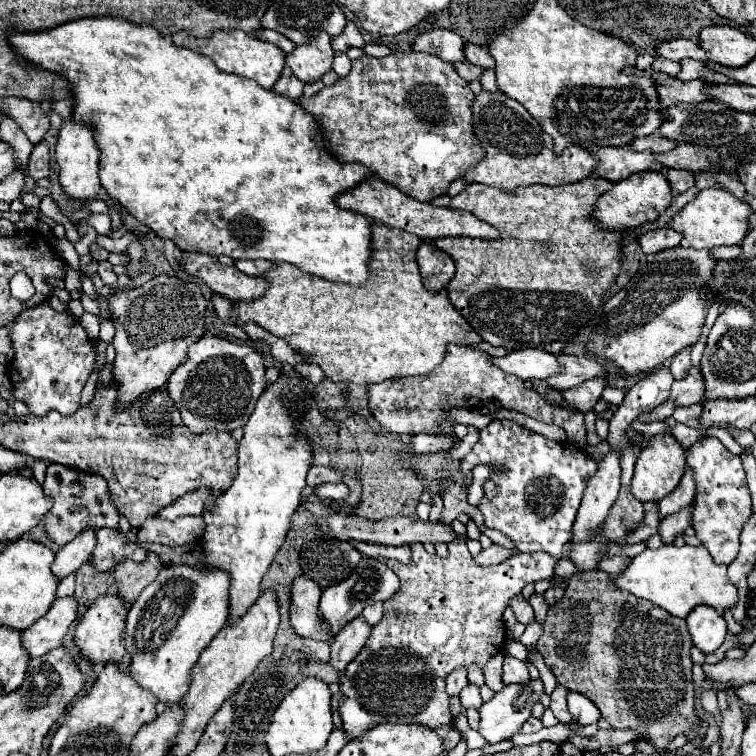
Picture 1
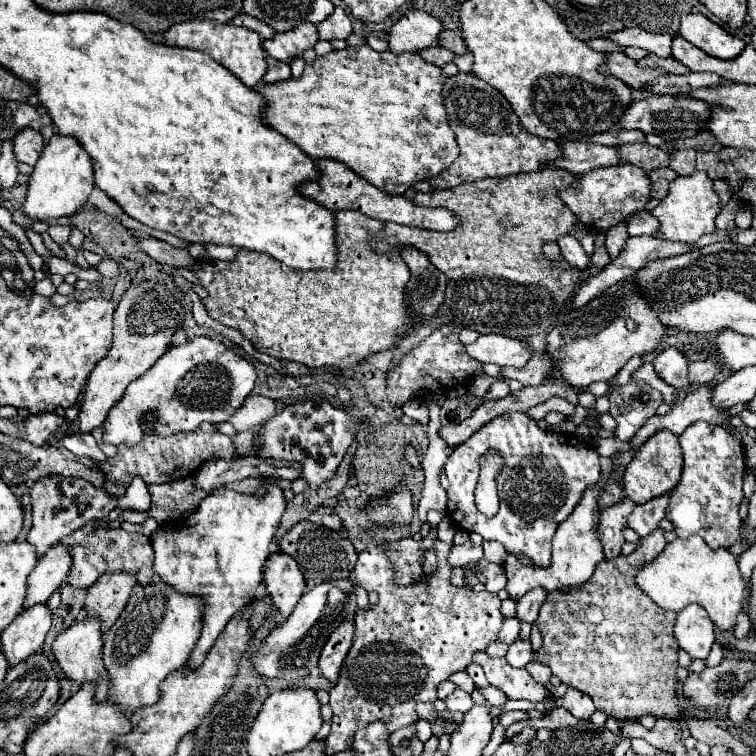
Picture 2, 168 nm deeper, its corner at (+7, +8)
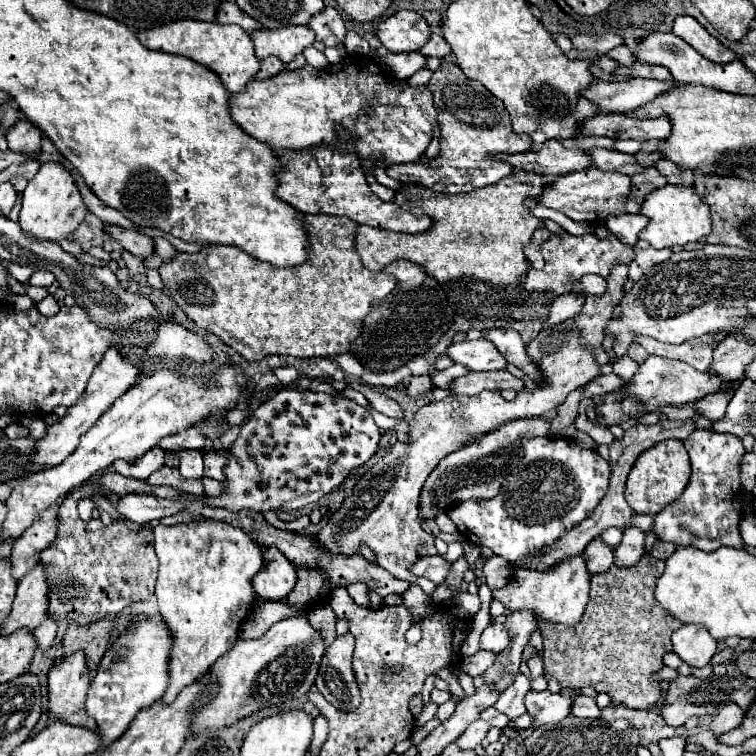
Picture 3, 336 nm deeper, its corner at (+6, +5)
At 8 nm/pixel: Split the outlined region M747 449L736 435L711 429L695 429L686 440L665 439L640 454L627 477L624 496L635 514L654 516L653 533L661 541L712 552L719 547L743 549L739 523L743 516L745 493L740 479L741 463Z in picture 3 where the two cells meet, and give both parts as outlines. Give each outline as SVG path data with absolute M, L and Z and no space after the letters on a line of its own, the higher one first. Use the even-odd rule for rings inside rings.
M695 429L683 440L683 444L691 464L688 484L676 501L666 505L654 516L653 533L661 541L670 541L683 547L697 547L706 552L716 551L723 546L743 549L745 543L739 528L745 499L740 483L740 464L747 453L743 442L731 433Z
M665 439L636 459L625 483L625 499L635 514L656 516L682 495L690 475L691 464L683 441Z

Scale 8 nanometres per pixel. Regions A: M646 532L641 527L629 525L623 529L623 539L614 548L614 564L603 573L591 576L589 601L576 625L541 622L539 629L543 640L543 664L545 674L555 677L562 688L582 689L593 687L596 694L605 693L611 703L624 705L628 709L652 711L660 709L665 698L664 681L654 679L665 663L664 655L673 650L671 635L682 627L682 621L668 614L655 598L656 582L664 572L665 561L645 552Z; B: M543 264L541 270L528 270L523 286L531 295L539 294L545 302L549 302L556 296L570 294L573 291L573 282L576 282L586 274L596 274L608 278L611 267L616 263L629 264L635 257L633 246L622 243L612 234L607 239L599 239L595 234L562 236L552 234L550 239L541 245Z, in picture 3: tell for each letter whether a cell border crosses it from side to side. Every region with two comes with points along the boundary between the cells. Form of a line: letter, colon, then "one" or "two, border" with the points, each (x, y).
A: two, border (646, 553), (631, 566), (618, 566), (614, 564)
B: one

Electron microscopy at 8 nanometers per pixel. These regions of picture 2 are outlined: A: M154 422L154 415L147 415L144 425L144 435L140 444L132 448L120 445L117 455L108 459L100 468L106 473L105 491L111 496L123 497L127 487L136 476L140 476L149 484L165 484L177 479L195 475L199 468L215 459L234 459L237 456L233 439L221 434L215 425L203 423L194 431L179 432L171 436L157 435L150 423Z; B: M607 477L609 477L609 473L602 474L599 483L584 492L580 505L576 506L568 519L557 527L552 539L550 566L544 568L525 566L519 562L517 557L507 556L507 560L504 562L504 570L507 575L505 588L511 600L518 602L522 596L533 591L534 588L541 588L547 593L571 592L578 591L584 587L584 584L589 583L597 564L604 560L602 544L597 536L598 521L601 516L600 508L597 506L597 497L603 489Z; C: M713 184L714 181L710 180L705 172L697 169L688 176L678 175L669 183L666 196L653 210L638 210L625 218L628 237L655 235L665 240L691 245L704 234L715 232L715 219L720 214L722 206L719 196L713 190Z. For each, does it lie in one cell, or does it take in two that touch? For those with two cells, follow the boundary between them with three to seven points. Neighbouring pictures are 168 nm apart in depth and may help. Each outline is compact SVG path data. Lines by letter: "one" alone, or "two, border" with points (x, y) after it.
A: one
B: one
C: two, border (650, 211), (658, 224), (654, 234)

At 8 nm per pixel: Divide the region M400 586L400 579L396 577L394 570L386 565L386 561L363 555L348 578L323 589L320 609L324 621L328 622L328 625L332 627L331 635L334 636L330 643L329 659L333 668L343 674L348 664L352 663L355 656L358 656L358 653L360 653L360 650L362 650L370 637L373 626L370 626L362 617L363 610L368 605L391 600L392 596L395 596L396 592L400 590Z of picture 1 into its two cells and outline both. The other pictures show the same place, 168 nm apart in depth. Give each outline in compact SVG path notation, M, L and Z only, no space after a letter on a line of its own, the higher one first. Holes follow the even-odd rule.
M363 555L348 578L323 589L320 600L321 616L332 627L331 635L338 634L350 620L361 616L368 605L391 600L400 590L400 586L400 579L396 577L394 570L386 565L386 561Z
M358 616L343 627L338 634L334 635L330 646L330 663L340 673L346 671L348 664L358 656L364 644L370 637L372 627L364 618Z

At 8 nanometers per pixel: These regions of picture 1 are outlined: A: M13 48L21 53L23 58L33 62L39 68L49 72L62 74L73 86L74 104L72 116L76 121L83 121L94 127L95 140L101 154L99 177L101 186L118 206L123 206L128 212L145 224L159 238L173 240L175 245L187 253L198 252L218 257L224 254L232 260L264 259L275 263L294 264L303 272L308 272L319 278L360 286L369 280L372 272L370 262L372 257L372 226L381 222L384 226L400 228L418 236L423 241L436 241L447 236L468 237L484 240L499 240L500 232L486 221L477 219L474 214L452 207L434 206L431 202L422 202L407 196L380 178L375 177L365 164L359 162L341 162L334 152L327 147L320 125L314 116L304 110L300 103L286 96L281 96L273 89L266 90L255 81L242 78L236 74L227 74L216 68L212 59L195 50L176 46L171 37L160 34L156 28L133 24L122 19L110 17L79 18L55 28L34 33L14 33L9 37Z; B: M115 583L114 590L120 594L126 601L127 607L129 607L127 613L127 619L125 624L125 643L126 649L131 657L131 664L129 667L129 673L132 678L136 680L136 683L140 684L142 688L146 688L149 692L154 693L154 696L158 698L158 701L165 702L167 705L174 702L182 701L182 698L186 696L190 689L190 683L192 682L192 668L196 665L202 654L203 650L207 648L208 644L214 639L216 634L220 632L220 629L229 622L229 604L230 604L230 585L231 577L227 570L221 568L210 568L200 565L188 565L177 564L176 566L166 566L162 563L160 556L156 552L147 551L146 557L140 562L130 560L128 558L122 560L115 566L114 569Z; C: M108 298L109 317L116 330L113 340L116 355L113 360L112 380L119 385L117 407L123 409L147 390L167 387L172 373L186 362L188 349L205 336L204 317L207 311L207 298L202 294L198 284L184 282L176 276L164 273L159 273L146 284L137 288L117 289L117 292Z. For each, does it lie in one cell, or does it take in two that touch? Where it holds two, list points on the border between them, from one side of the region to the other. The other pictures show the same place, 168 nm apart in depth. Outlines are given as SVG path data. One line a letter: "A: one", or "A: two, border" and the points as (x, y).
A: two, border (374, 177), (343, 191), (335, 201), (341, 207), (358, 212), (375, 222)
B: two, border (165, 565), (140, 592), (130, 607)
C: one

